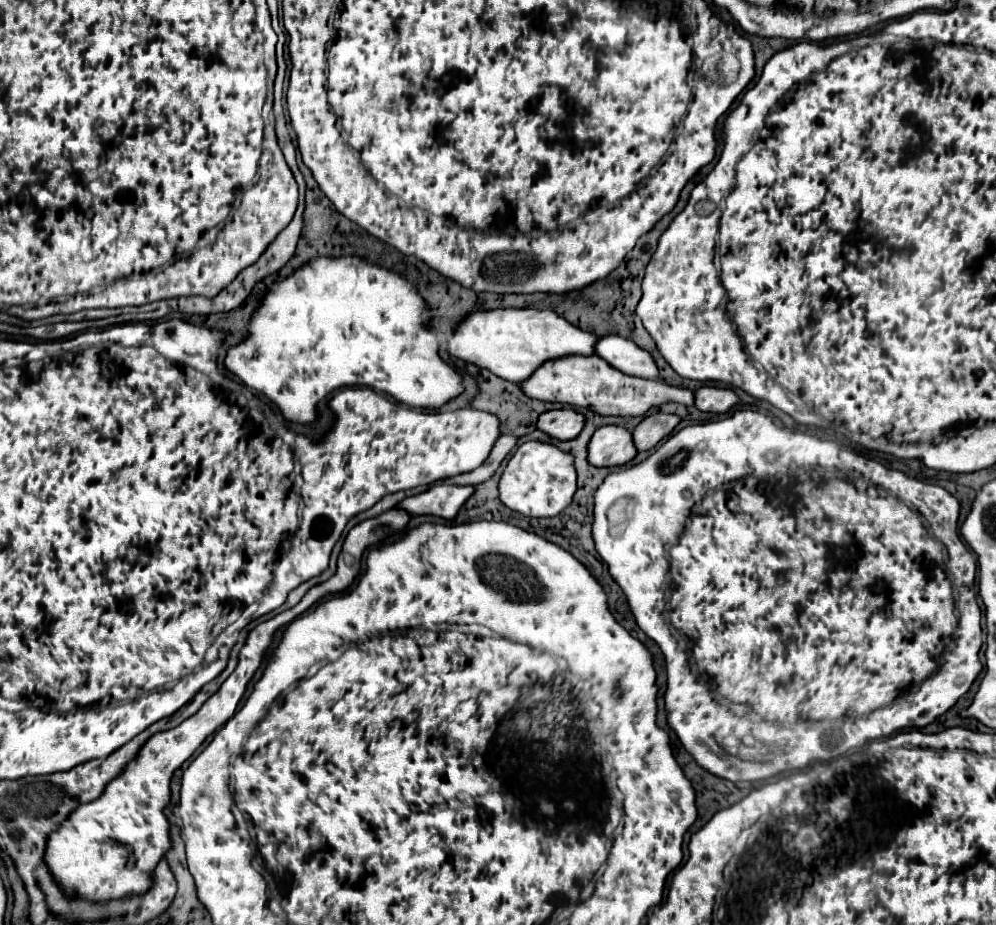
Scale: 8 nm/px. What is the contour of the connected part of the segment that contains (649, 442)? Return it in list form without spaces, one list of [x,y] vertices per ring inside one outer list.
[[[651,413],[647,415],[633,431],[633,441],[639,451],[649,451],[653,449],[663,437],[667,437],[679,423],[681,419],[677,415],[667,415],[667,413]]]

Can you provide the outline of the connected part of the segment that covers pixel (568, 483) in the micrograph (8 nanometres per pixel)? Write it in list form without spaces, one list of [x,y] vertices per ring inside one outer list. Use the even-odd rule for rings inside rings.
[[[527,441],[517,447],[499,479],[501,503],[527,517],[559,515],[571,503],[575,491],[577,473],[573,467],[573,457],[543,441]]]

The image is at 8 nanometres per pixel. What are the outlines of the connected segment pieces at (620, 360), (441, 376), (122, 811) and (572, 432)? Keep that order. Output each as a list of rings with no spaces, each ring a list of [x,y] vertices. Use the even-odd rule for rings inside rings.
[[[605,335],[597,339],[595,355],[605,359],[615,369],[623,371],[625,375],[645,377],[645,379],[657,379],[659,369],[645,349],[637,347],[633,341],[619,337],[619,335]]]
[[[317,257],[311,263],[303,265],[301,269],[297,269],[291,277],[275,283],[271,287],[271,291],[265,295],[263,303],[259,305],[259,309],[255,311],[251,323],[249,323],[249,337],[237,345],[231,347],[227,357],[225,357],[225,367],[237,375],[247,387],[261,391],[263,395],[267,395],[285,415],[285,419],[295,421],[295,423],[309,423],[315,421],[315,407],[321,399],[325,399],[327,395],[331,395],[333,391],[341,389],[341,387],[371,387],[375,391],[385,391],[387,395],[391,395],[393,399],[397,399],[399,403],[411,405],[411,407],[421,407],[421,409],[437,409],[443,403],[447,403],[449,399],[457,397],[463,393],[463,383],[461,377],[441,361],[439,353],[437,353],[437,337],[423,325],[427,319],[431,317],[429,307],[425,305],[423,297],[417,293],[415,287],[411,287],[409,281],[405,281],[403,277],[399,277],[397,273],[391,273],[387,269],[381,269],[369,261],[361,261],[359,257],[339,257],[339,259],[331,259],[331,257]]]
[[[389,509],[373,519],[355,525],[343,543],[343,553],[337,561],[337,573],[331,579],[311,587],[295,607],[251,629],[239,653],[239,665],[219,687],[219,691],[211,695],[195,715],[191,715],[177,727],[155,733],[139,749],[137,757],[133,757],[129,765],[125,765],[123,773],[107,783],[99,799],[79,805],[53,833],[49,833],[43,861],[53,881],[61,887],[61,891],[67,897],[77,897],[87,901],[109,901],[109,899],[125,899],[129,895],[141,895],[151,889],[153,869],[171,847],[169,821],[163,811],[171,803],[169,783],[173,773],[195,753],[195,749],[213,731],[217,731],[223,723],[227,723],[235,715],[237,705],[247,689],[247,683],[251,681],[251,677],[255,675],[255,671],[264,660],[265,651],[271,645],[271,637],[277,631],[277,627],[297,619],[327,593],[337,593],[347,589],[359,573],[359,559],[363,551],[369,545],[375,545],[391,535],[401,533],[407,527],[407,523],[409,523],[409,513],[401,509]]]
[[[553,409],[539,415],[537,427],[549,437],[569,441],[575,439],[585,425],[585,417],[573,409]]]

